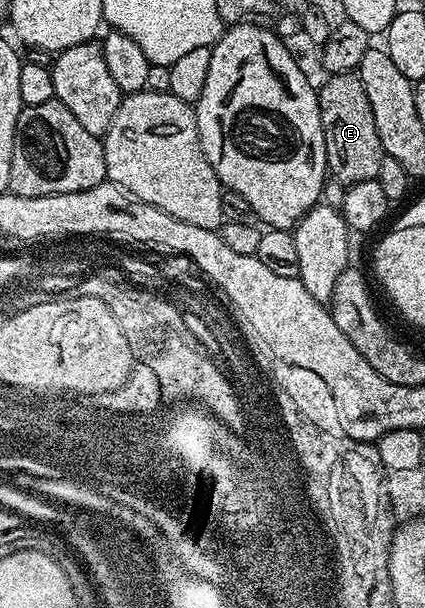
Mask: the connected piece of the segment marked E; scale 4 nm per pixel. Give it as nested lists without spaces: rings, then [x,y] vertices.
[[[339,72],[328,78],[325,85],[320,85],[317,97],[325,131],[328,175],[346,186],[375,180],[386,155],[379,142],[379,130],[375,130],[375,114],[371,114],[367,90],[363,90],[361,77],[353,72]]]

